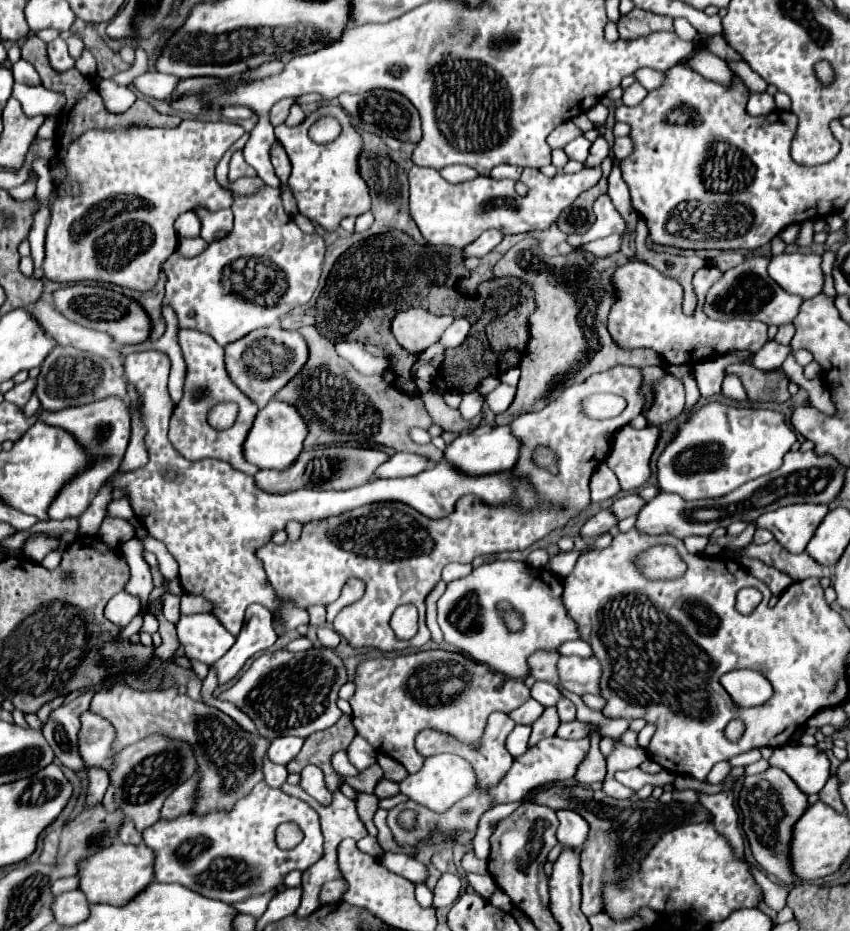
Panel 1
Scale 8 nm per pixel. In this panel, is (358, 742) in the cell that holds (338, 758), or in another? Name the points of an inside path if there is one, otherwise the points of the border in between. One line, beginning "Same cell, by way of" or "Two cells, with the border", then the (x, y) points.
Two cells, with the border (348, 749), (349, 761), (357, 768), (357, 771), (359, 771)

